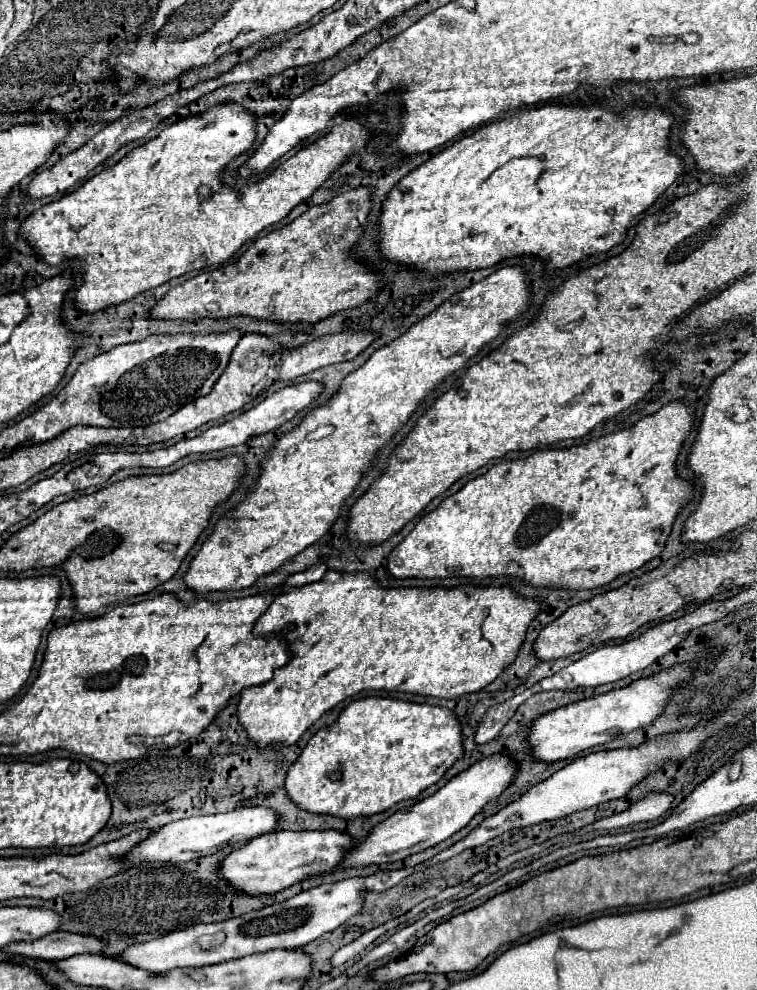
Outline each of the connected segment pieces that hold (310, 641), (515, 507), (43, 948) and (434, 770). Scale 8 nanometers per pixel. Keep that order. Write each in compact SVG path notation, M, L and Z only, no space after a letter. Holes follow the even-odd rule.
M327 570L319 582L291 588L287 594L277 596L255 624L259 634L279 632L293 624L295 628L285 634L293 658L283 668L277 668L273 680L241 692L239 722L257 746L267 748L269 744L295 744L327 710L363 690L395 690L435 698L477 692L491 684L519 654L535 612L539 612L539 600L523 598L511 586L381 588L367 572Z
M673 400L673 402L665 404L661 410L657 410L655 414L643 416L639 422L635 422L633 426L629 426L625 430L619 430L619 432L613 432L607 436L599 436L595 440L589 440L585 444L577 444L571 448L559 448L559 450L547 448L547 450L533 452L525 458L501 460L501 462L493 464L485 474L469 480L459 492L445 498L433 512L429 512L427 516L423 516L417 522L413 532L389 554L387 568L389 568L391 576L395 576L395 578L413 578L413 576L415 578L447 578L447 576L487 578L487 576L509 574L509 576L519 576L533 586L559 586L559 588L571 588L571 590L579 590L579 588L591 590L597 586L605 586L607 582L615 580L621 574L627 574L627 572L641 568L645 562L649 562L651 558L661 554L679 510L695 494L695 486L689 480L679 478L677 466L675 466L681 444L685 442L685 438L689 436L689 432L693 428L693 416L695 416L695 410L689 402Z
M53 932L35 942L11 944L5 950L29 958L65 960L75 954L99 954L103 950L103 940L95 940L95 936L75 936L73 932Z
M365 696L353 700L337 718L337 722L325 730L319 730L303 748L297 762L287 772L285 788L289 798L307 812L331 814L339 818L371 816L379 814L401 800L417 798L425 788L437 784L445 772L461 760L463 750L463 728L455 712L431 704L415 704L397 698ZM339 772L341 778L333 780L331 774Z

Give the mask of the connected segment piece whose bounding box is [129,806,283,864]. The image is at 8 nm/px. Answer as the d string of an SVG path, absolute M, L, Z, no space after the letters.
M251 806L251 808L237 808L233 812L225 814L213 814L213 816L191 816L185 820L171 822L157 832L153 832L145 842L141 842L135 850L129 852L131 864L143 864L143 862L187 862L195 860L199 856L209 856L219 850L231 848L235 844L245 844L257 836L271 834L277 830L279 822L283 818L277 812L271 812L271 808L263 806Z

